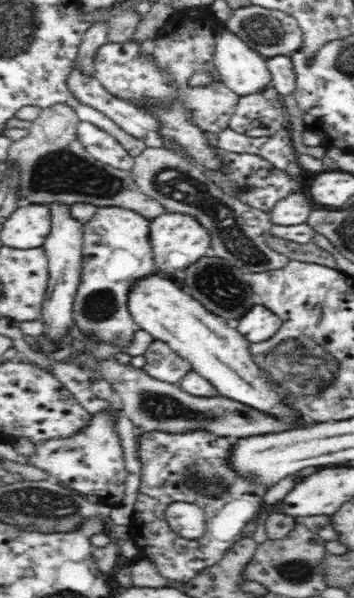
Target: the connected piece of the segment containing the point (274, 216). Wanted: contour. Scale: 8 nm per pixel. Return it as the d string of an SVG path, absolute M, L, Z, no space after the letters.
M305 187L281 199L269 212L271 225L306 223L310 212L319 206L306 194Z

